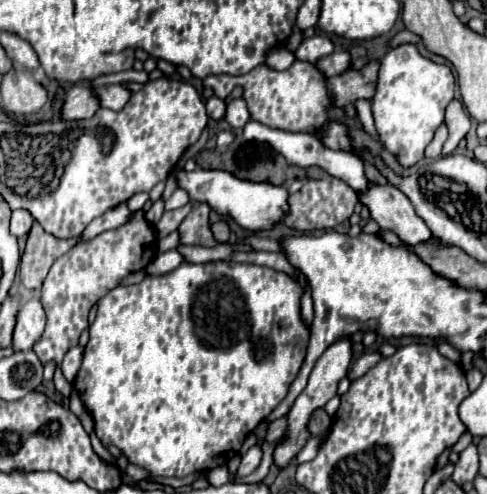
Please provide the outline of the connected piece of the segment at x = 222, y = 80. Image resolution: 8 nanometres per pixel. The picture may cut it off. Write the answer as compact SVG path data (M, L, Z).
M294 61L290 69L286 71L274 71L268 65L256 67L256 71L250 71L248 75L210 75L204 79L204 87L210 89L216 97L228 99L234 87L242 87L244 101L250 109L250 115L254 121L260 121L268 127L284 129L284 131L306 131L312 133L316 127L326 129L326 137L322 139L324 145L332 149L350 149L348 129L340 123L328 123L326 109L330 107L330 99L326 95L324 87L324 73L320 73L312 63L308 61Z

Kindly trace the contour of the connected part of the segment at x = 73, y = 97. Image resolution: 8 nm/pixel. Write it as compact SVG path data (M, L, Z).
M76 83L66 91L62 119L90 119L100 109L100 97L86 83Z

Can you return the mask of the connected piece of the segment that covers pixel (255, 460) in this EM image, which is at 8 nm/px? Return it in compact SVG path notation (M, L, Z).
M260 447L248 449L248 451L242 455L242 461L240 461L240 467L238 467L236 475L238 475L238 477L250 475L250 473L260 465L260 459L262 459L262 449L260 449Z

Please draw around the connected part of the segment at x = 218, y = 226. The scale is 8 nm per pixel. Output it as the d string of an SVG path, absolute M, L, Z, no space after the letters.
M218 221L212 225L212 233L216 237L218 243L228 243L230 239L230 229L228 229L228 223L226 221Z

